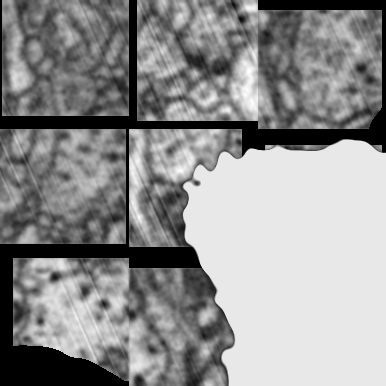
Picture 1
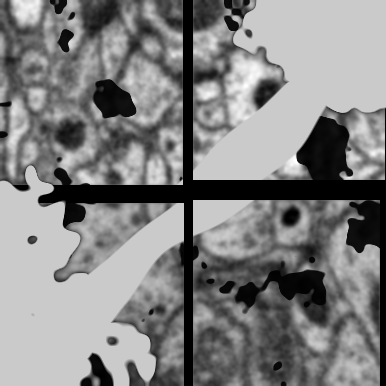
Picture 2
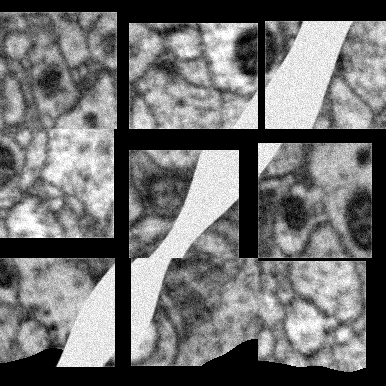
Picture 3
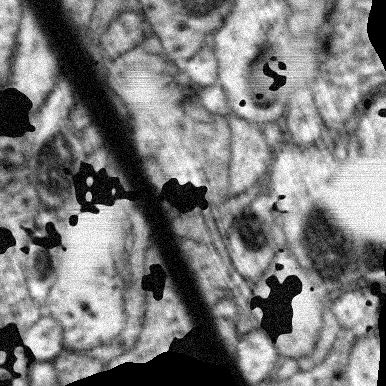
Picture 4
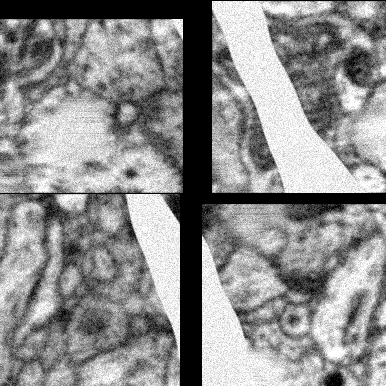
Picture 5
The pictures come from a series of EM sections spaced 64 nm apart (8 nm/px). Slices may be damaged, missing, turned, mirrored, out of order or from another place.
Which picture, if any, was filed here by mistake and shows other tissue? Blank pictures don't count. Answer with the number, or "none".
none

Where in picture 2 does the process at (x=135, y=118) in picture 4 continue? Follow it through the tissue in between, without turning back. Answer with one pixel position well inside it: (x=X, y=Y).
(x=157, y=178)

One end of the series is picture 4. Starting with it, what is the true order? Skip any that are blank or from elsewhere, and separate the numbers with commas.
4, 3, 2, 5, 1

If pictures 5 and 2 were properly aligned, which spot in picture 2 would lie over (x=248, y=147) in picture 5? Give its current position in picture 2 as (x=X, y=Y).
(x=246, y=371)

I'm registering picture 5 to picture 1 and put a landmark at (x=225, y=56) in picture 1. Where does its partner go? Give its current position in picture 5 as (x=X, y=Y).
(x=322, y=283)

